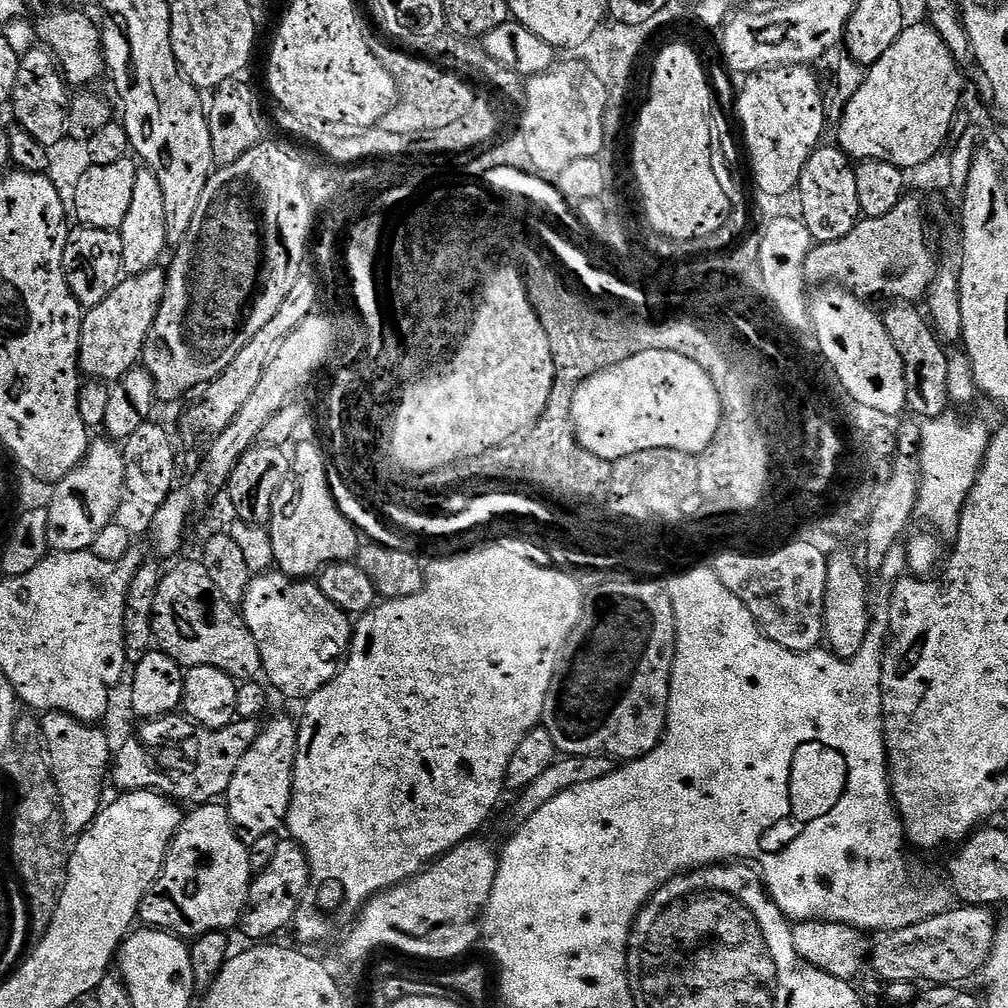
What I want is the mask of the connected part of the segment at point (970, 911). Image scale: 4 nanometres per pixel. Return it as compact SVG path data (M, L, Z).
M957 906L958 908L952 908L949 910L941 910L936 916L930 917L926 921L918 922L917 925L909 926L905 929L898 930L897 932L889 932L883 938L877 939L880 940L876 944L876 949L871 949L870 952L870 968L872 964L872 968L874 971L877 972L878 975L884 979L884 982L891 982L891 981L911 981L911 982L919 982L918 980L928 980L924 981L927 982L929 985L932 986L956 986L959 985L961 982L960 980L964 980L967 976L972 976L981 969L983 965L984 959L987 957L987 954L990 950L991 945L991 937L993 935L993 924L994 920L991 920L989 914L989 909L987 907L973 907L973 906Z

